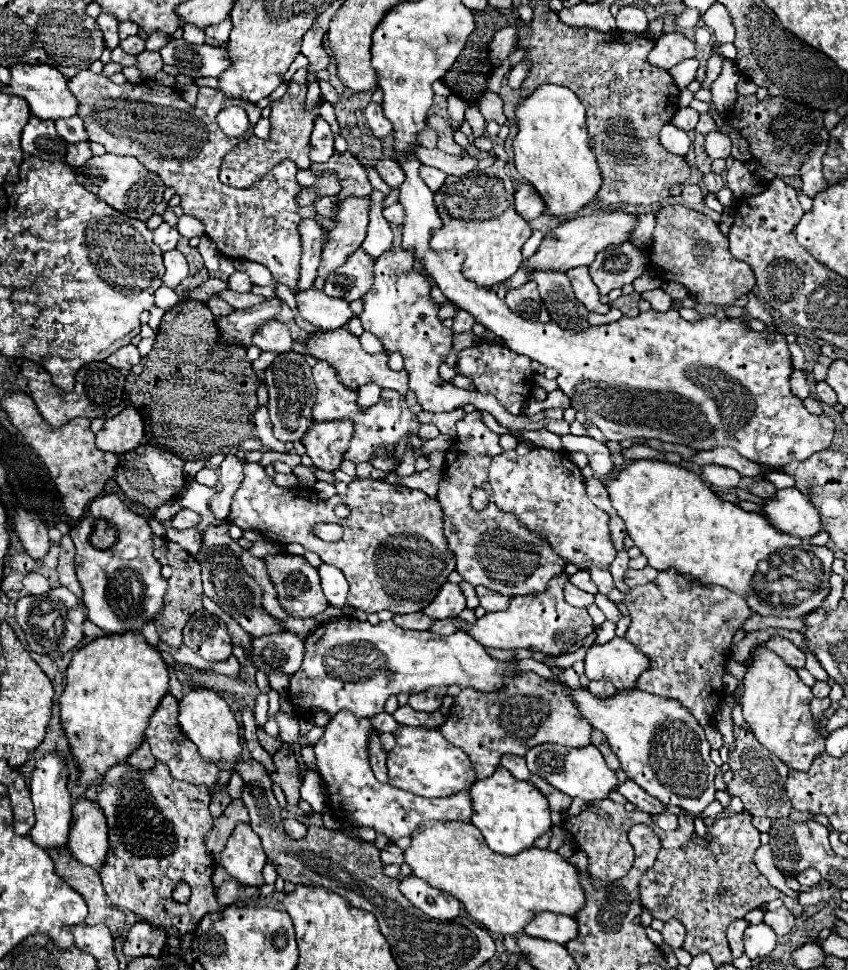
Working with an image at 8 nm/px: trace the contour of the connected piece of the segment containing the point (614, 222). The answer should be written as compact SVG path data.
M623 209L593 215L593 217L567 219L543 237L537 253L533 257L525 259L523 269L527 275L531 275L535 269L559 269L565 273L571 267L589 265L595 259L595 253L603 251L607 245L619 245L619 243L627 241L633 231L633 225L635 225L635 215L631 215Z

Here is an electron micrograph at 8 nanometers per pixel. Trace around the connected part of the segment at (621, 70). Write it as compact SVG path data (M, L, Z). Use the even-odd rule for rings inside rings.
M545 5L535 7L533 13L533 23L529 27L519 21L519 47L529 49L527 59L533 63L531 73L521 85L523 97L527 97L531 89L543 83L563 85L577 93L587 109L589 141L593 141L589 145L595 149L597 165L603 177L603 185L595 199L597 205L607 209L613 205L653 205L667 201L671 197L669 189L673 185L687 183L687 179L691 177L691 167L685 157L667 153L667 149L663 149L663 145L659 143L659 129L667 121L671 121L671 117L679 109L679 89L667 69L655 69L655 65L647 61L647 55L653 49L655 41L651 37L625 33L619 29L609 33L601 33L595 29L575 29L559 21L557 13L553 13Z

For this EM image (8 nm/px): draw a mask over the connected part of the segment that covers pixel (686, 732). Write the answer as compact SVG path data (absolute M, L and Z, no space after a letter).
M561 683L561 687L571 695L579 717L587 719L607 737L627 777L639 783L647 793L661 799L665 805L681 807L693 815L699 815L715 801L713 779L717 767L709 757L709 741L705 739L703 727L691 717L691 711L683 709L679 701L639 689L597 697L587 687L573 689L565 683Z

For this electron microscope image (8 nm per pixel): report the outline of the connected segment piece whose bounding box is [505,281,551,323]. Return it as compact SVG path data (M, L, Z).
M527 281L523 287L509 291L505 297L505 303L513 313L519 313L519 317L523 317L523 319L539 321L539 323L551 321L545 305L541 301L535 281Z

